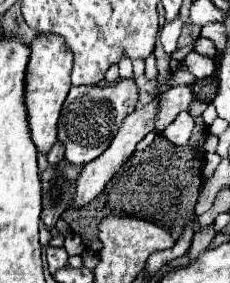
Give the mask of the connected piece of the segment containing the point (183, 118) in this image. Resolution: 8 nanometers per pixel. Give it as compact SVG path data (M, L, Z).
M183 111L183 113L179 113L179 115L175 117L175 121L173 121L169 127L163 129L161 135L167 137L167 139L169 139L171 143L175 143L175 145L185 145L185 143L189 141L189 137L191 137L193 127L195 127L193 117L191 117L187 111Z

